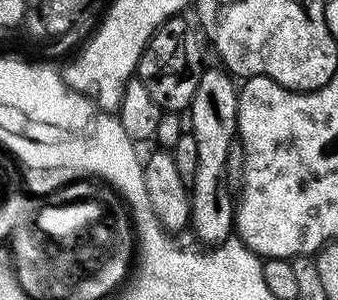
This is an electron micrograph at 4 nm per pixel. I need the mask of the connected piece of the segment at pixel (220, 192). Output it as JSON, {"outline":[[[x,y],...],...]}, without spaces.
{"outline":[[[205,68],[190,110],[190,132],[198,147],[197,170],[190,186],[190,229],[196,232],[195,240],[204,247],[223,244],[233,236],[236,228],[237,202],[226,181],[230,145],[238,139],[238,89],[232,84],[233,78],[221,68]]]}

